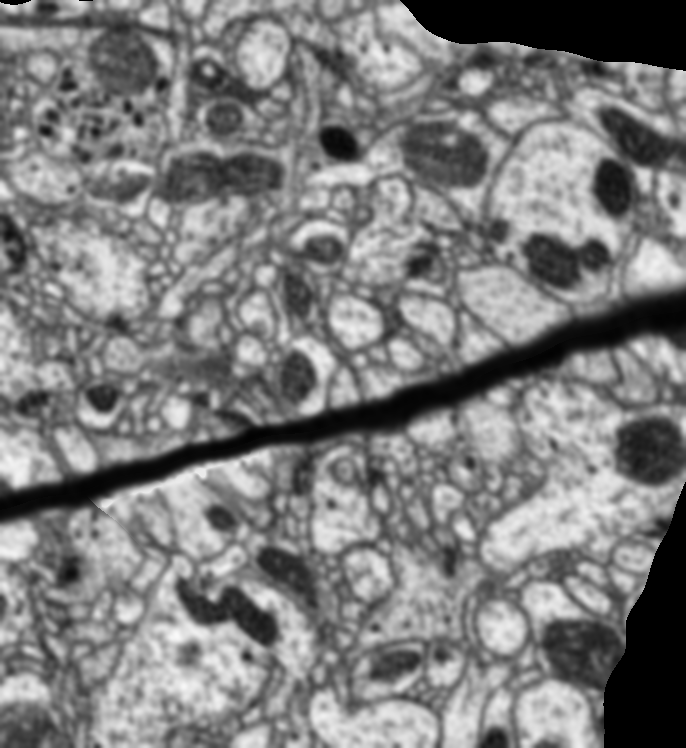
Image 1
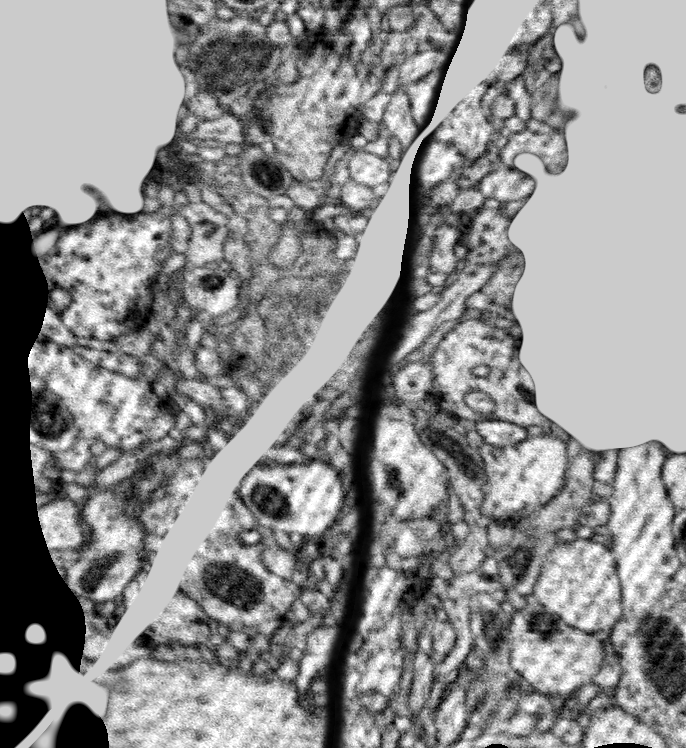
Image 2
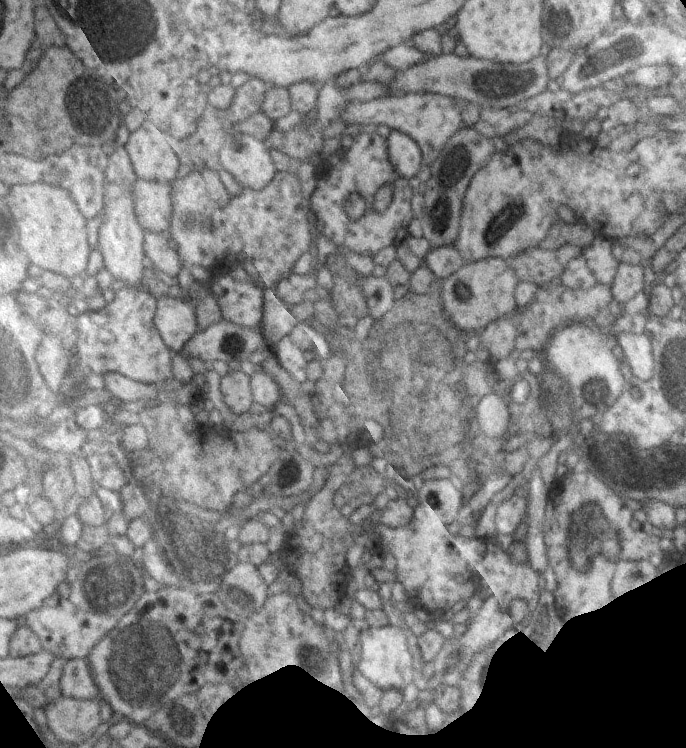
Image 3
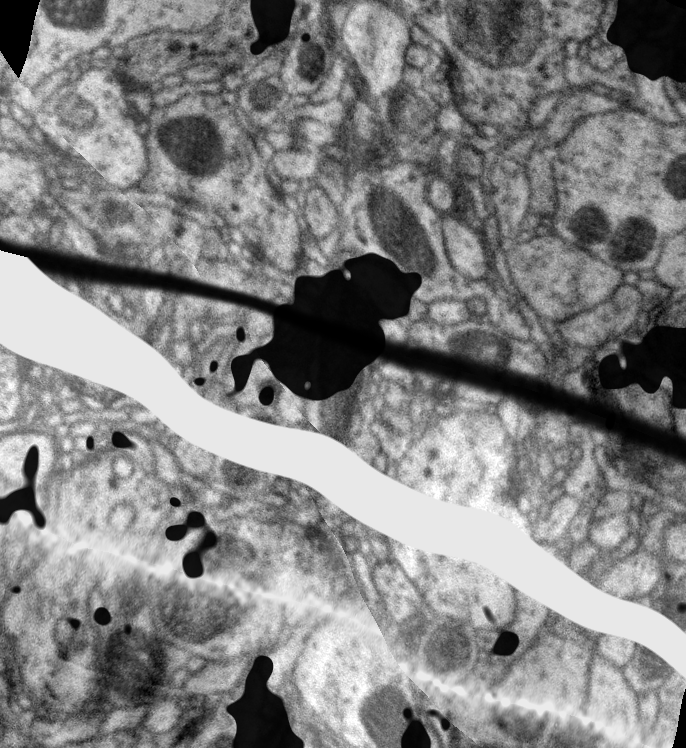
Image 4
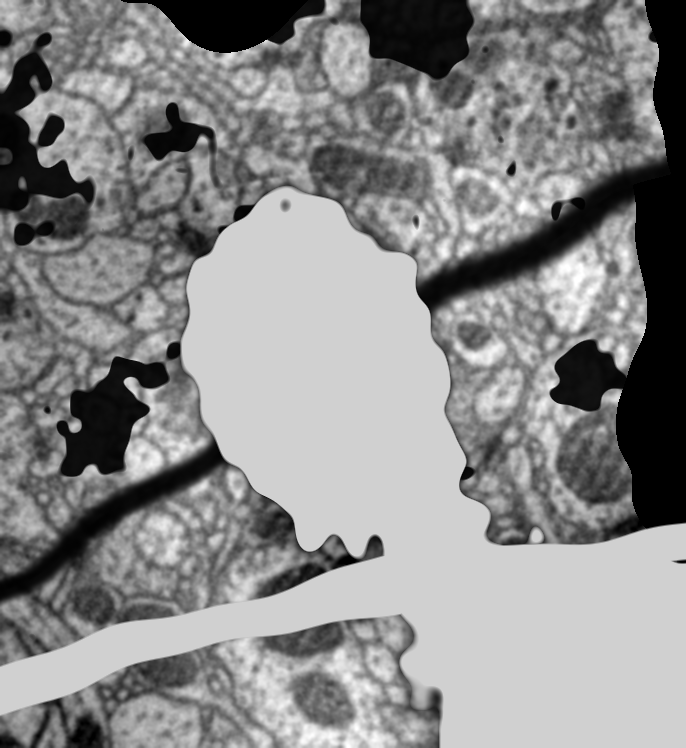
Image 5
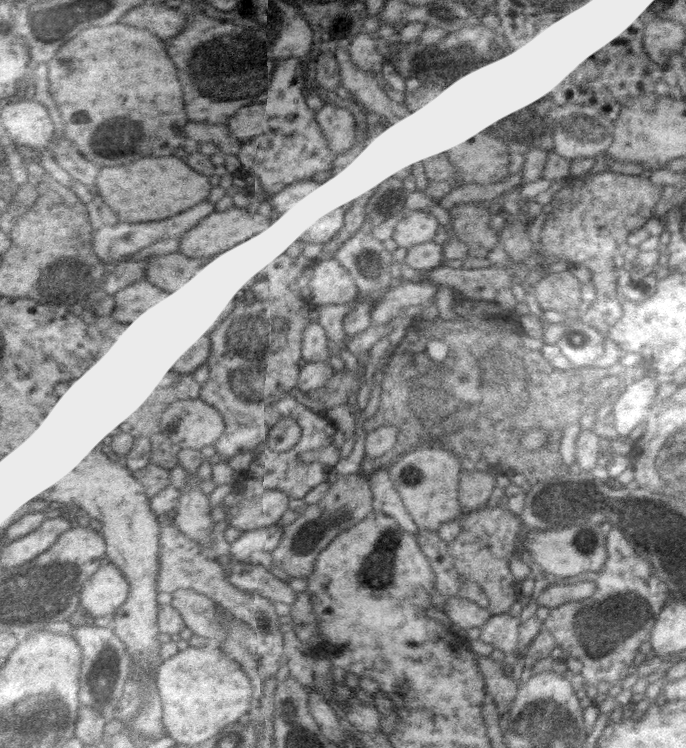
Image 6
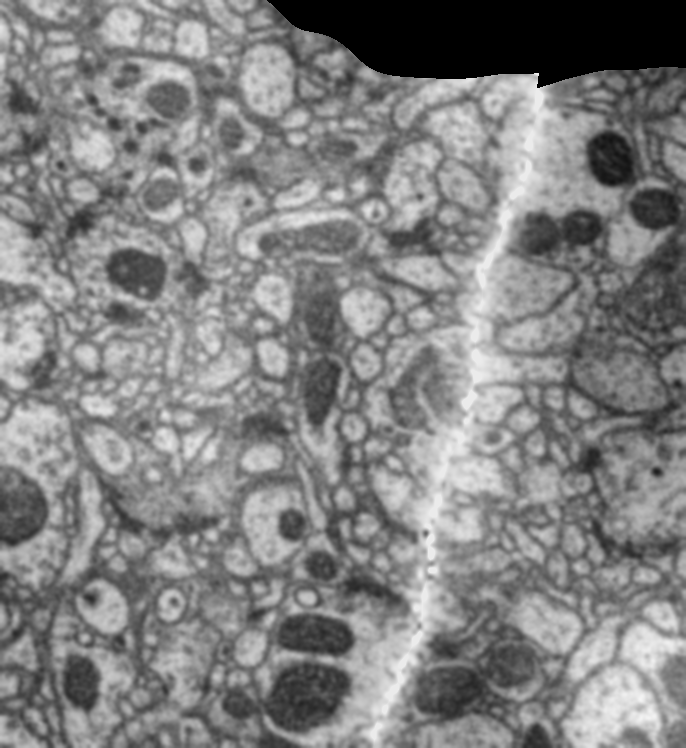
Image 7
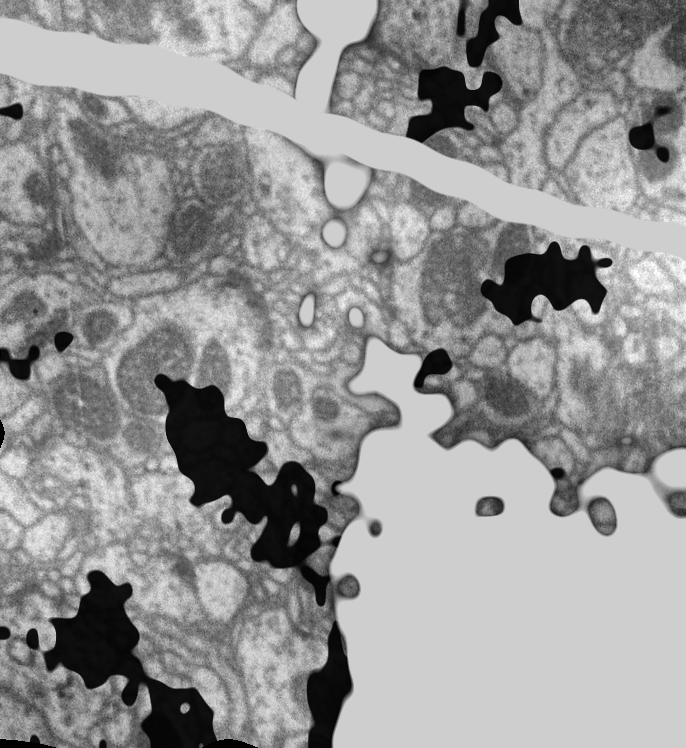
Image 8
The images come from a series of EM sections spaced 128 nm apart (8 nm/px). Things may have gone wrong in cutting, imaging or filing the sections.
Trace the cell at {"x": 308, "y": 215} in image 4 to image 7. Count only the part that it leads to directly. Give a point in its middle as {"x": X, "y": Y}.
{"x": 274, "y": 296}

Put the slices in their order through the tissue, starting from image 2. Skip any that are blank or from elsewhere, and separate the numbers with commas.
2, 3, 6, 1, 5, 7, 8, 4

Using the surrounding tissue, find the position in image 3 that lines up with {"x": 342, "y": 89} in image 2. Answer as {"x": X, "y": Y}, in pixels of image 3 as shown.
{"x": 169, "y": 441}

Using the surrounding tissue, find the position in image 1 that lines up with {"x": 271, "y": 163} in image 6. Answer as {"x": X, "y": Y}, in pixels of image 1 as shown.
{"x": 397, "y": 284}

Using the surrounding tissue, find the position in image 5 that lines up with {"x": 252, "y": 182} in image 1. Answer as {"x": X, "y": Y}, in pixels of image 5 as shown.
{"x": 353, "y": 179}

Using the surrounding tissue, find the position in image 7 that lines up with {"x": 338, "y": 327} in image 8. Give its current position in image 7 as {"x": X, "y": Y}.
{"x": 372, "y": 513}

